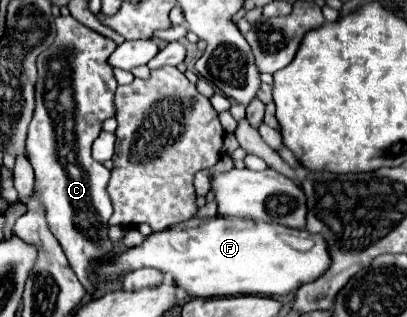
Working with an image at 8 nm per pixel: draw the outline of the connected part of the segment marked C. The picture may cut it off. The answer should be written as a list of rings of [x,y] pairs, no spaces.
[[[72,16],[56,18],[56,40],[54,44],[42,52],[36,60],[38,66],[38,82],[36,82],[36,110],[32,124],[28,128],[28,160],[36,172],[34,194],[46,206],[46,220],[50,224],[50,232],[60,242],[72,270],[76,272],[78,280],[86,288],[86,292],[94,294],[94,264],[104,262],[106,258],[114,256],[114,244],[108,238],[108,218],[112,216],[112,202],[106,192],[106,184],[110,180],[110,170],[104,168],[100,162],[92,158],[92,142],[98,138],[102,124],[106,118],[114,116],[114,92],[116,92],[116,78],[112,68],[108,68],[108,56],[114,52],[116,44],[112,40],[104,40],[98,32],[84,28]]]

